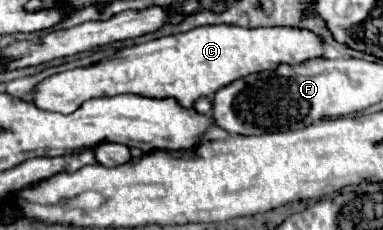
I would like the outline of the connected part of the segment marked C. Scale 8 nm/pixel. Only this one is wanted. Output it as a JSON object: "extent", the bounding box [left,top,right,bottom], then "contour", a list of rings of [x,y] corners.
{"extent":[28,25,320,115],"contour":[[[208,25],[208,27],[198,27],[188,33],[178,33],[178,35],[168,35],[160,37],[154,41],[138,43],[132,47],[120,49],[116,55],[124,55],[122,59],[102,59],[94,65],[88,67],[78,67],[72,71],[56,73],[52,77],[46,77],[32,89],[32,97],[28,99],[32,105],[46,109],[46,111],[56,111],[70,115],[80,107],[80,103],[94,99],[94,97],[110,97],[110,95],[122,95],[122,93],[132,93],[140,97],[150,97],[150,99],[168,99],[174,97],[182,107],[192,107],[200,97],[210,97],[224,85],[242,79],[250,73],[260,73],[260,71],[270,71],[276,69],[280,63],[302,63],[312,57],[320,57],[320,41],[316,35],[308,31],[298,31],[290,27],[258,27],[258,29],[244,29],[236,25]]]}

